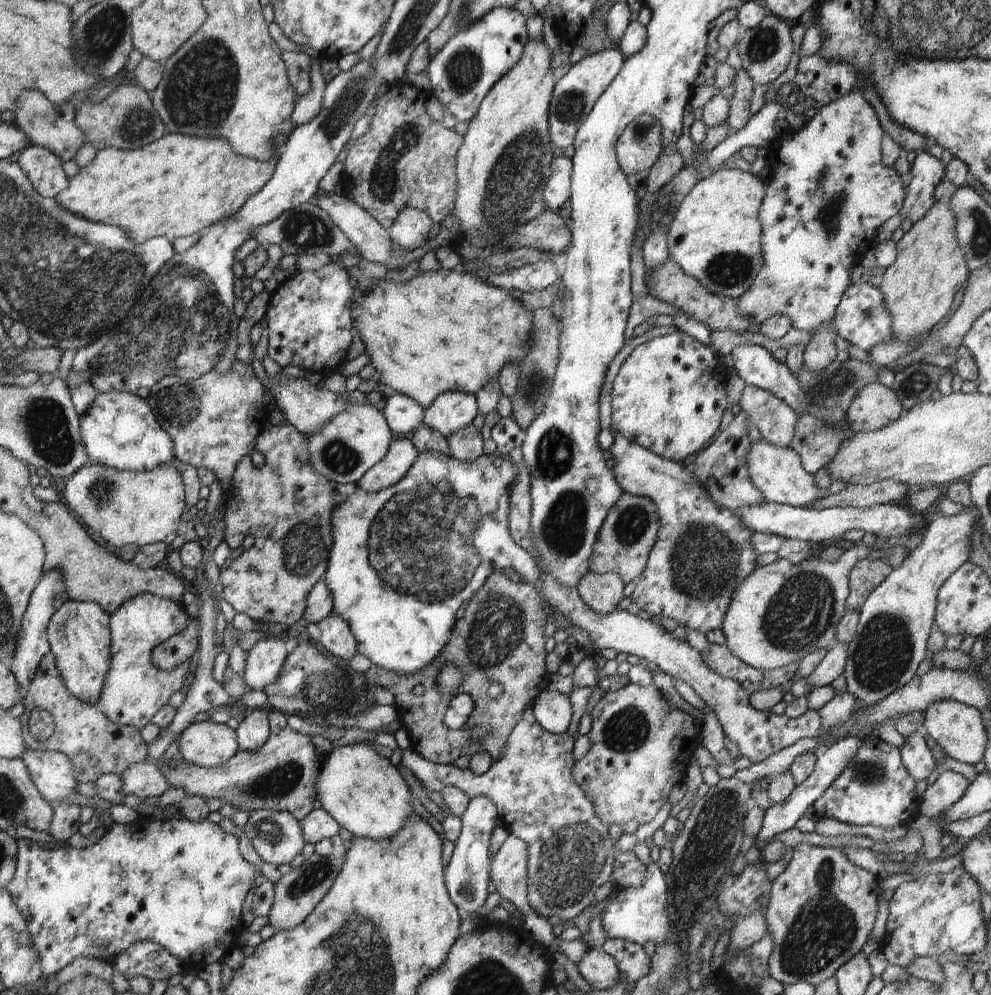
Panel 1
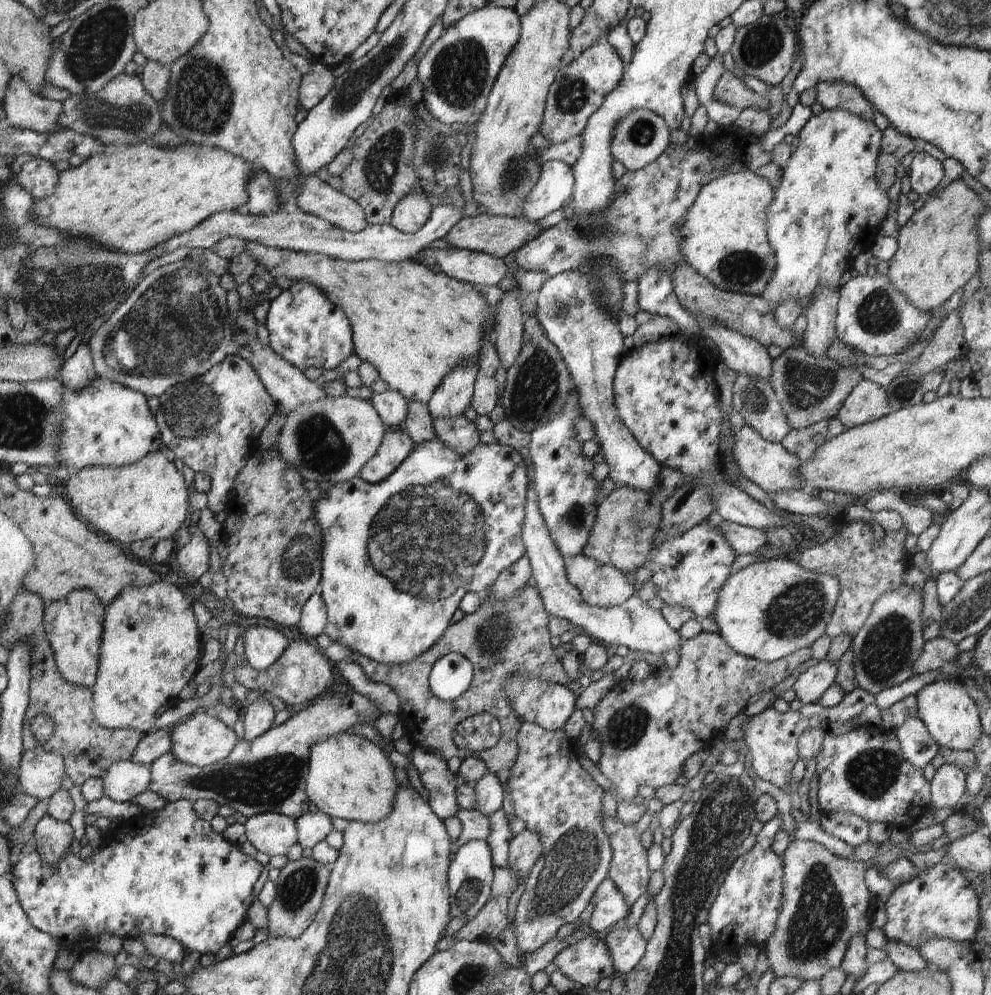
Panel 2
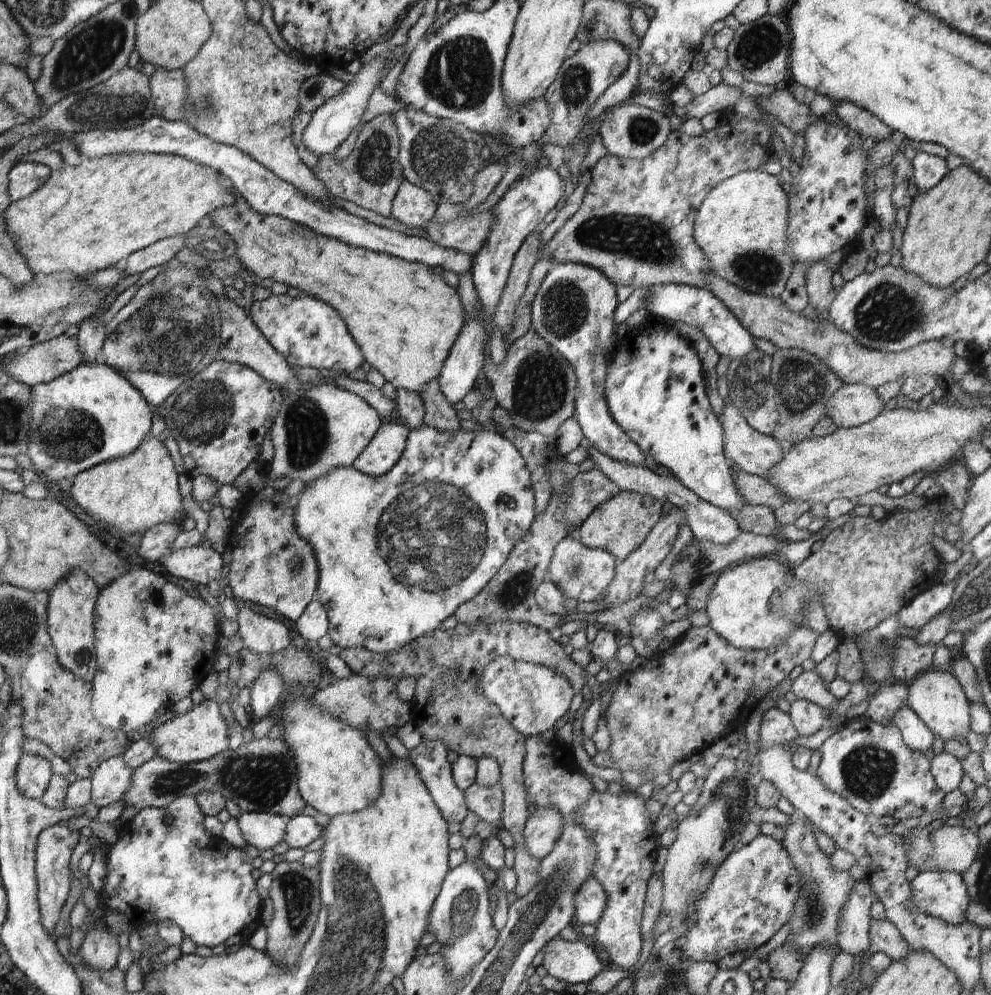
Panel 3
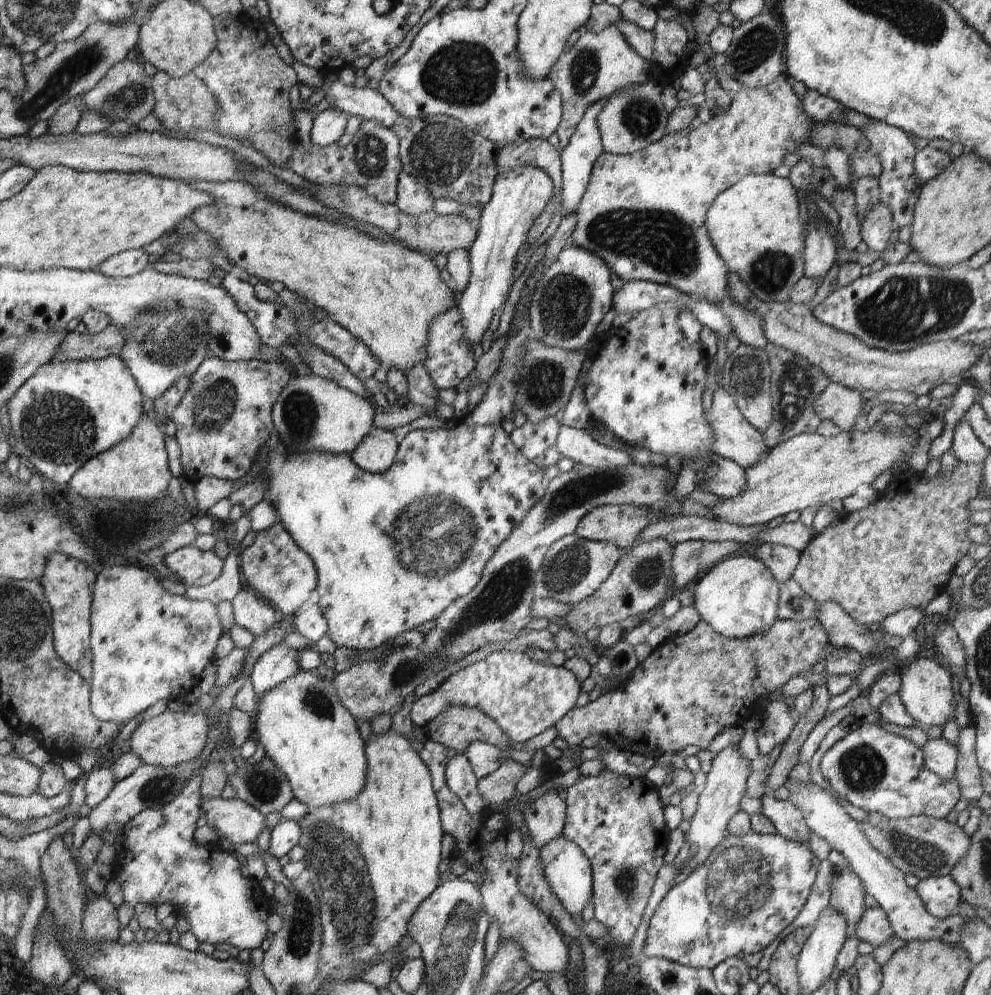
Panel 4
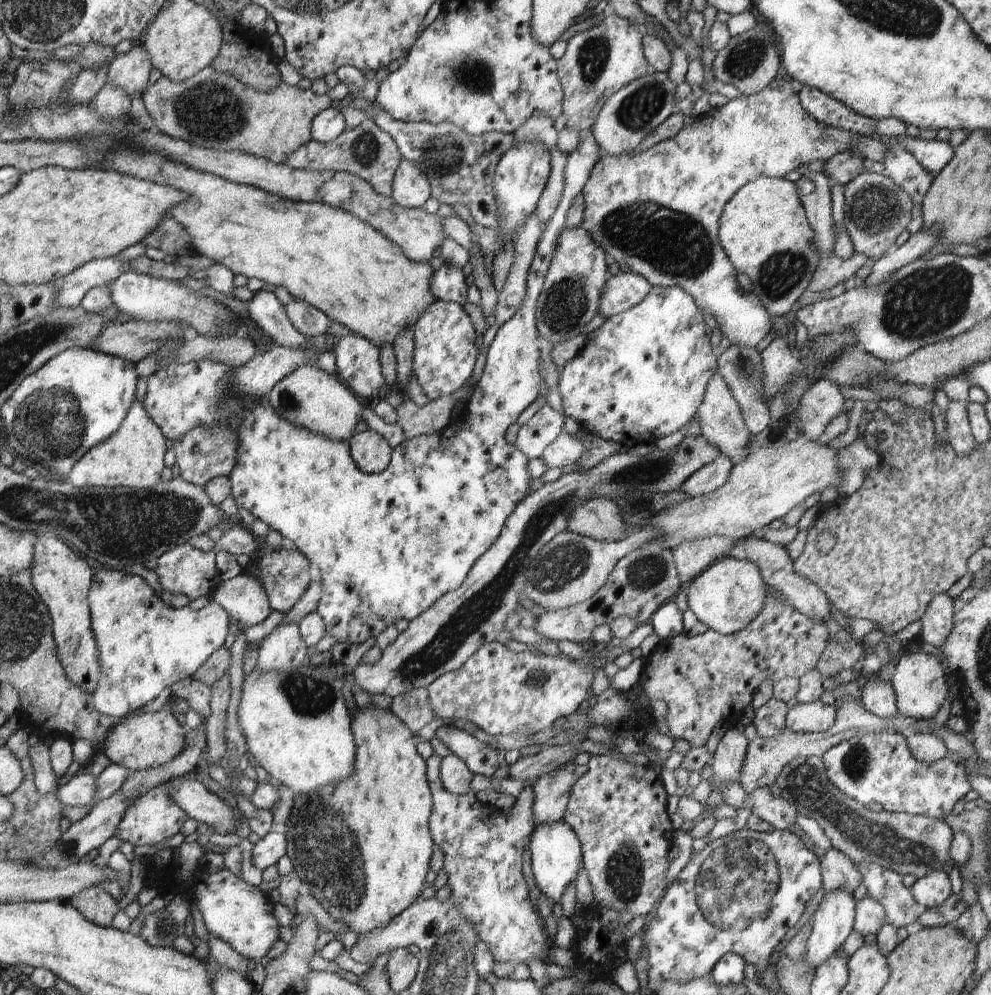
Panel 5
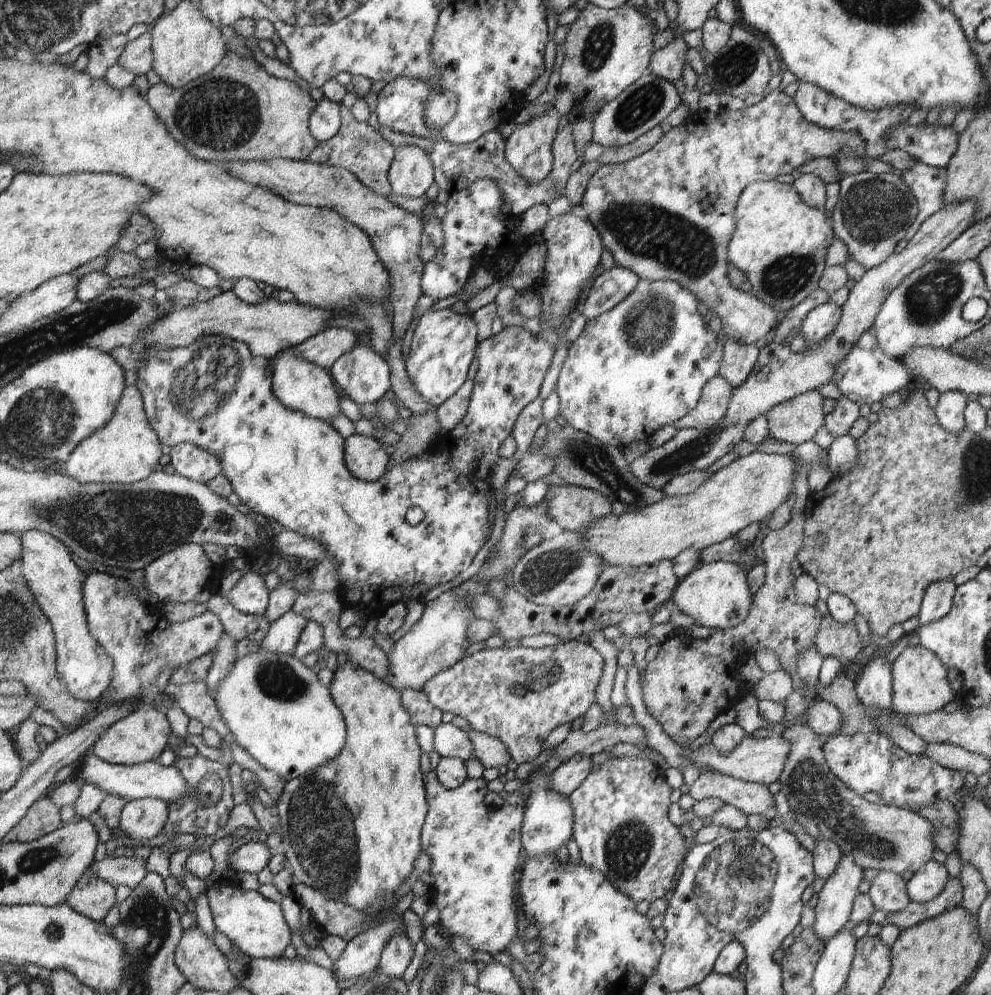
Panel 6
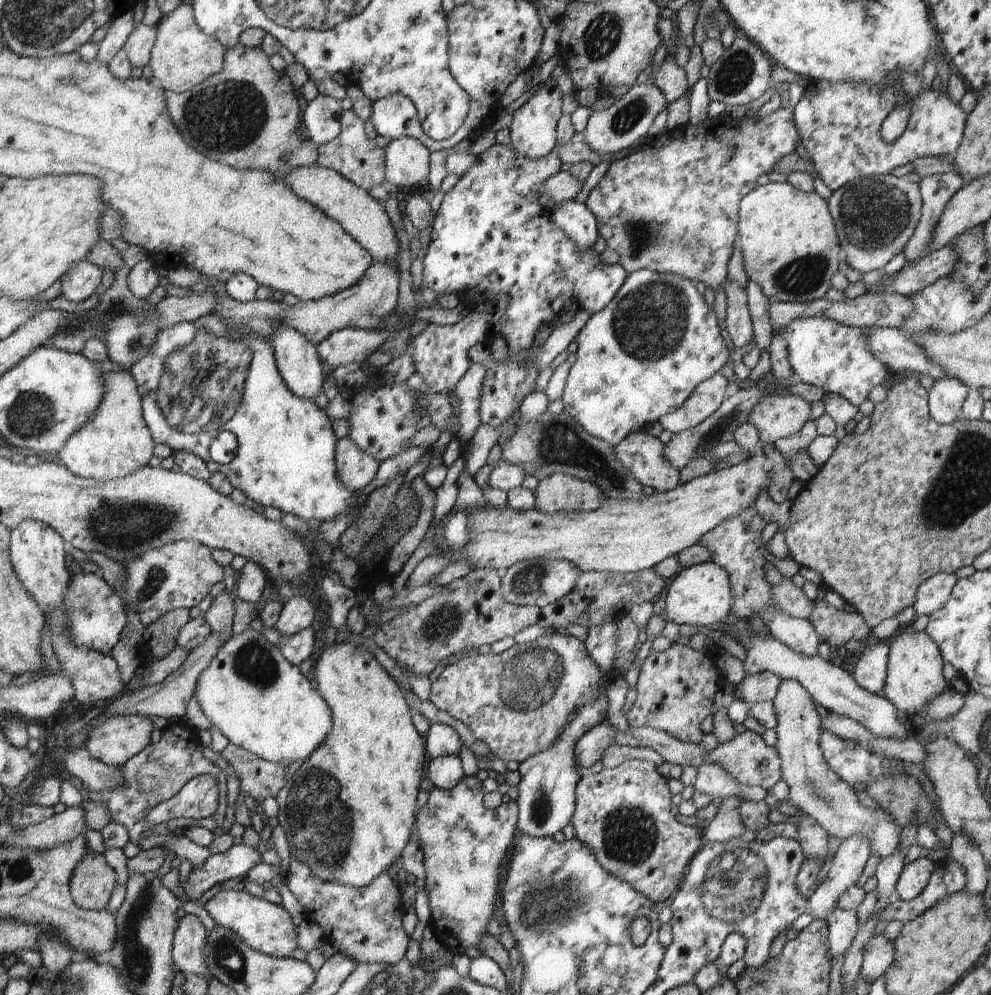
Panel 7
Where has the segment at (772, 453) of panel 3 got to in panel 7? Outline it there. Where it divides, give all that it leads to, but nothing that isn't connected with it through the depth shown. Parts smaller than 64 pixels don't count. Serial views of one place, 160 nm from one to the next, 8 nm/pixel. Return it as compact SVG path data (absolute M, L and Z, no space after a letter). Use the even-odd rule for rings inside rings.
M722 374L710 376L694 388L694 392L678 410L662 416L658 422L672 435L699 426L720 408L722 402L725 402L728 385L729 382Z

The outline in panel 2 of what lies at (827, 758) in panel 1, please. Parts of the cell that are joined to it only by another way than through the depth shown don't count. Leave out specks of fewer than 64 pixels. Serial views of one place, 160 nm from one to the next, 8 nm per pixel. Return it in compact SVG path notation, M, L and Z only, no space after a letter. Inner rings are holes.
M778 815L764 823L754 848L742 853L727 872L707 918L712 954L733 955L747 947L761 947L774 932L783 903L783 857L775 853L772 843L781 824Z

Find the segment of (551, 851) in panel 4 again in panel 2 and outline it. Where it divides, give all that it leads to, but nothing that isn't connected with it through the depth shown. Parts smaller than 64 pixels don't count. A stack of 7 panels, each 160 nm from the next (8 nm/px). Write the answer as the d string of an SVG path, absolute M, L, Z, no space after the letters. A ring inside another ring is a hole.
M608 878L598 885L592 901L594 901L594 910L589 926L598 935L604 935L613 926L622 926L629 915L630 907L624 902L623 894Z

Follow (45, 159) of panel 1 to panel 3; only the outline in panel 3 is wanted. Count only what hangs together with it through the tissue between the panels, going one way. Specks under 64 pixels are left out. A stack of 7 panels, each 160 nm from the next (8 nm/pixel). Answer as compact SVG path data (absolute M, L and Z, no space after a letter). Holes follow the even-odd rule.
M18 162L8 173L8 194L11 202L16 202L32 194L40 185L46 184L50 174L49 166L37 163Z

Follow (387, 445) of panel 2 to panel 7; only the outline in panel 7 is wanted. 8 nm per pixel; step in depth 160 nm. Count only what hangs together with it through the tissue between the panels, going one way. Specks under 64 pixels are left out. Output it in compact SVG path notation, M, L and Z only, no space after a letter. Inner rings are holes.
M349 437L338 440L336 446L336 469L338 480L352 492L364 490L376 478L380 462L358 448Z

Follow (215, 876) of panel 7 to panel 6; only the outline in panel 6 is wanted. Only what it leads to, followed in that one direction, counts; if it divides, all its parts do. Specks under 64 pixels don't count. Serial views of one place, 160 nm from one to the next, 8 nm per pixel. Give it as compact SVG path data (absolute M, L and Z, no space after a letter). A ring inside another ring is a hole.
M249 842L229 856L229 864L233 869L233 875L238 873L258 874L268 866L272 856L266 843Z

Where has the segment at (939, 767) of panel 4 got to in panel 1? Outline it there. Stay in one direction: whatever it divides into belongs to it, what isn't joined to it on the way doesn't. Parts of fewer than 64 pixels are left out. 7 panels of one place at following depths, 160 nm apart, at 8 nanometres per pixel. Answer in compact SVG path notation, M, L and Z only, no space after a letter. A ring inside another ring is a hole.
M945 770L933 784L927 786L921 797L919 814L929 818L942 817L944 812L966 794L968 785L964 775Z

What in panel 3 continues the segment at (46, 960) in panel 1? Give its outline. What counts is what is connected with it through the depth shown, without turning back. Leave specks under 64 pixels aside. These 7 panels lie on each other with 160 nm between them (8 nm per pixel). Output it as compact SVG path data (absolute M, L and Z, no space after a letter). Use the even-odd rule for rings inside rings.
M184 795L183 797L177 797L174 802L171 802L166 808L155 809L154 807L144 807L141 811L138 811L132 820L125 825L121 835L118 837L115 844L111 845L108 856L106 858L106 882L100 892L106 892L108 896L107 906L108 909L118 910L122 912L126 918L128 918L131 926L137 926L144 924L158 924L163 920L174 921L174 924L182 930L186 937L188 937L196 946L206 946L206 948L214 948L218 944L222 944L225 940L228 940L230 936L236 936L236 934L242 935L242 931L248 928L252 922L256 922L260 918L261 914L261 899L256 890L256 880L252 878L252 866L250 865L250 859L244 852L244 848L237 847L229 848L224 846L224 840L221 838L215 838L210 836L206 829L204 829L204 814L200 810L195 797Z

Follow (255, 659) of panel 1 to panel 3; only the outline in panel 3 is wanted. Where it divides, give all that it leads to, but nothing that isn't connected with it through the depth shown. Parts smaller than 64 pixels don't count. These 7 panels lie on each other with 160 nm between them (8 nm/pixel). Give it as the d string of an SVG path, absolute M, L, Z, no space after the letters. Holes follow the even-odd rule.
M239 604L238 608L238 636L233 639L220 636L218 655L228 654L231 657L242 649L269 655L290 646L291 630L285 621L260 615L248 605Z

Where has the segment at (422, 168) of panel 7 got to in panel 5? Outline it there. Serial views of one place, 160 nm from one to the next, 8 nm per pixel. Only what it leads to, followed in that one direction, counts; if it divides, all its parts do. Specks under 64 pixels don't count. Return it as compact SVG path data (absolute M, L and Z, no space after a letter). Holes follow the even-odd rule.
M402 159L393 176L391 197L404 208L423 208L431 196L426 173L414 162Z

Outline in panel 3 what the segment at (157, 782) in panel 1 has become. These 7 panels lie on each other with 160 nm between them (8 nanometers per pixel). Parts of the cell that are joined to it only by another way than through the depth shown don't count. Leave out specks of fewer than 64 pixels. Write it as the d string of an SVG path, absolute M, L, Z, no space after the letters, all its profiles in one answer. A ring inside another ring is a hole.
M120 755L101 762L90 778L92 804L102 808L118 802L132 778L133 770L124 764Z

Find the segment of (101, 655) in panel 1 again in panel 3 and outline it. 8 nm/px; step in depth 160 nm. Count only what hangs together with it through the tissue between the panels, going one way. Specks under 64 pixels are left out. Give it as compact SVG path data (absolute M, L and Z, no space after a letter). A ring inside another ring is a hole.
M82 569L68 571L48 592L47 631L59 663L76 676L91 682L98 670L95 650L94 615L99 588Z

